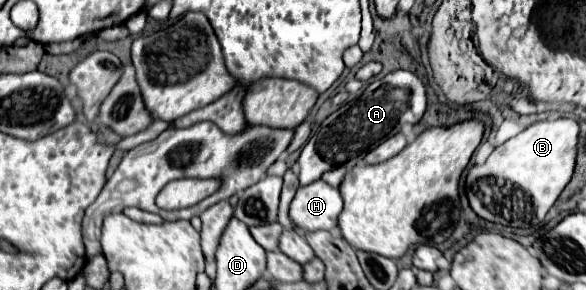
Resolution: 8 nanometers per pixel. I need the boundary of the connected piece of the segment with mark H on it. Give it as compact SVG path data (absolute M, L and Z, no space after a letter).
M317 180L309 186L301 186L291 202L291 210L289 210L289 218L291 222L301 228L301 230L337 230L337 218L343 210L343 198L341 192L333 186L329 186L323 180Z

